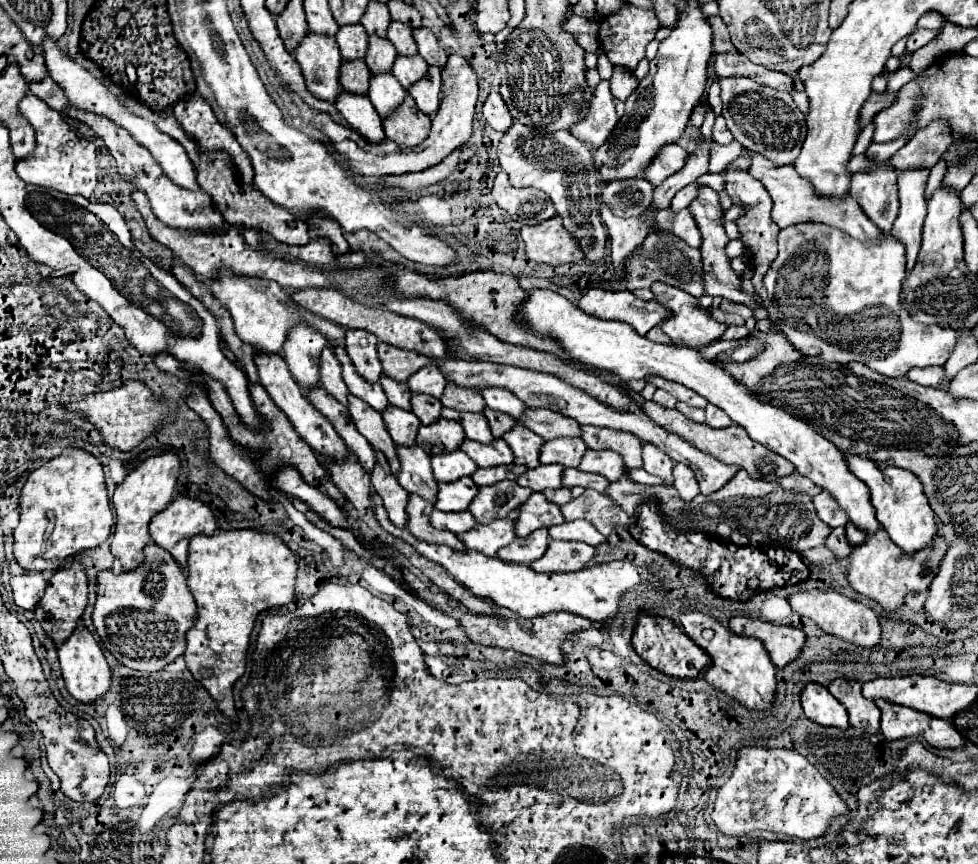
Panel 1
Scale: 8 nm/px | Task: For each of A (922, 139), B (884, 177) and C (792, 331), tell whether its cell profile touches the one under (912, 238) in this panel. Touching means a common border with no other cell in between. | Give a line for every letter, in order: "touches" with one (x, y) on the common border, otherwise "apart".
A: touches (913, 168)
B: touches (898, 200)
C: touches (904, 250)

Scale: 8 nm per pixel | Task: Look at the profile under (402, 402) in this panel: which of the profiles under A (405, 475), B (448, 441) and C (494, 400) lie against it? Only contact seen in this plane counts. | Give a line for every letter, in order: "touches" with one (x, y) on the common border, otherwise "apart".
A: apart
B: apart
C: apart

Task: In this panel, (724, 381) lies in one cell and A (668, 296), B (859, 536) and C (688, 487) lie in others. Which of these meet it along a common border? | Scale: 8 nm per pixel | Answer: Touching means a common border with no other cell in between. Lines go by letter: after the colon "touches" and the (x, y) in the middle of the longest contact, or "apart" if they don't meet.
A: touches (685, 346)
B: touches (859, 527)
C: apart

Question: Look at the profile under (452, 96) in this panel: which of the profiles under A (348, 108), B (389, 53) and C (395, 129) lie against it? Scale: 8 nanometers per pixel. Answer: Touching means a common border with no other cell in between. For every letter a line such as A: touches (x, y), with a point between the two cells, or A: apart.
A: touches (362, 135)
B: apart
C: touches (416, 145)

